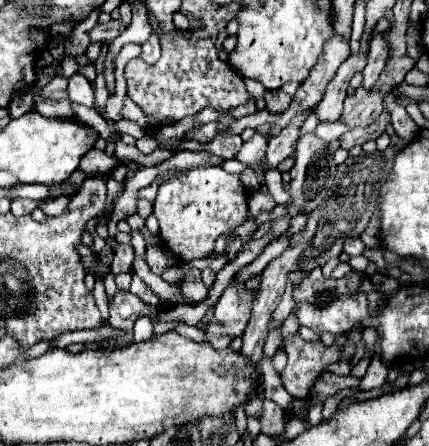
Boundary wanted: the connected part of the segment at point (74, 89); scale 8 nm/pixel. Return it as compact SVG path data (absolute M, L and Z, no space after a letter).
M75 74L69 78L67 92L69 92L71 102L93 108L93 88L91 88L91 82L83 74Z

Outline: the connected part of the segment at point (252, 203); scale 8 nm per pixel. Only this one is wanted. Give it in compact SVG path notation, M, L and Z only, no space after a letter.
M254 192L249 198L248 206L253 217L256 217L262 210L270 212L276 206L276 203L269 193Z

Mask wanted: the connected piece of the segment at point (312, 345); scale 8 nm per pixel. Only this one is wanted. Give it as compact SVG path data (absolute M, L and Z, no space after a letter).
M299 334L285 336L283 346L289 356L289 362L281 372L281 380L285 390L293 398L307 398L309 388L313 386L317 376L323 372L325 362L339 362L339 356L341 356L339 346L321 348L319 342L307 342Z

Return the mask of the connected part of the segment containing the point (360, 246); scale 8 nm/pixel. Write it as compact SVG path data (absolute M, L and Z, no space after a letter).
M347 238L343 244L343 252L349 256L359 256L363 254L363 250L365 250L365 244L361 238Z

